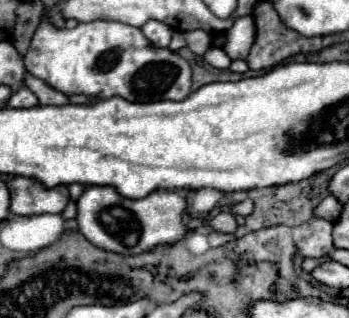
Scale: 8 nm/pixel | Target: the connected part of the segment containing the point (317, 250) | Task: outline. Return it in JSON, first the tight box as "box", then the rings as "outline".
{"box":[295,219,333,259],"outline":[[[315,219],[313,221],[313,233],[309,237],[305,237],[305,239],[295,243],[297,255],[303,257],[303,259],[329,255],[331,249],[333,249],[331,227],[333,227],[331,221],[327,221],[327,219]]]}

